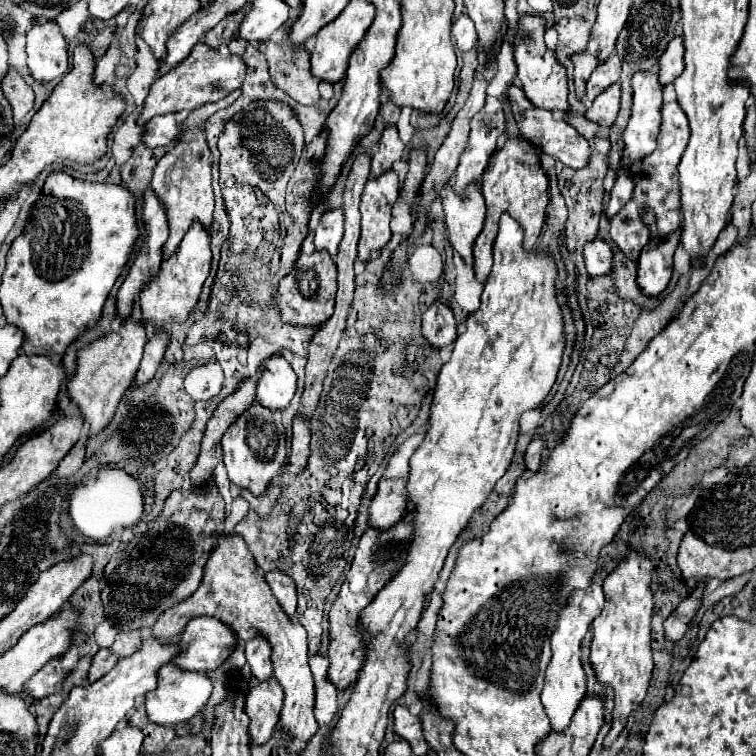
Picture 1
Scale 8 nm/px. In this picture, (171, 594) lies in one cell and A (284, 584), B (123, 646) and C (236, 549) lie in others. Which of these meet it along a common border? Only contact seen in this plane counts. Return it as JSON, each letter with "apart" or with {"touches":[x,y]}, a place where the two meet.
{"A":"apart","B":{"touches":[131,629]},"C":{"touches":[198,586]}}

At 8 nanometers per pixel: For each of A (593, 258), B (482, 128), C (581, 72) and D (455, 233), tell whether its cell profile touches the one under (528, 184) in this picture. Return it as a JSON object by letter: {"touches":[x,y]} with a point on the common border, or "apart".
{"A":"apart","B":{"touches":[487,165]},"C":"apart","D":{"touches":[482,226]}}

